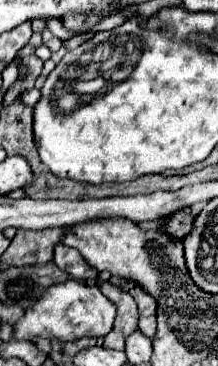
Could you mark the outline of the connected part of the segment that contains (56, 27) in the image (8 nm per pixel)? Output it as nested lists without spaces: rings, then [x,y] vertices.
[[[50,18],[46,21],[47,28],[61,41],[67,41],[74,36],[73,31],[63,27],[60,20],[55,18]]]

